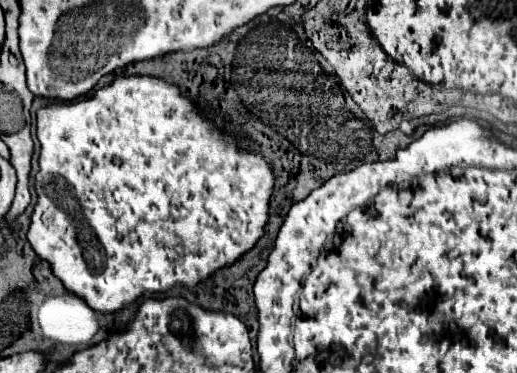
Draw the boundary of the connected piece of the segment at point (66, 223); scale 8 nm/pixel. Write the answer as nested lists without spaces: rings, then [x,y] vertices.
[[[118,76],[86,100],[58,101],[40,108],[36,112],[36,120],[36,136],[40,140],[40,170],[34,176],[34,188],[38,202],[30,216],[26,238],[36,256],[50,264],[54,276],[64,284],[64,288],[86,300],[92,310],[114,314],[134,304],[146,292],[168,292],[174,286],[182,286],[196,294],[196,286],[200,282],[212,278],[216,270],[236,264],[264,236],[264,228],[270,218],[270,196],[274,188],[272,164],[266,162],[258,150],[246,150],[240,146],[240,136],[236,132],[216,126],[214,120],[206,118],[196,102],[192,102],[188,96],[182,96],[178,84],[154,76]]]

